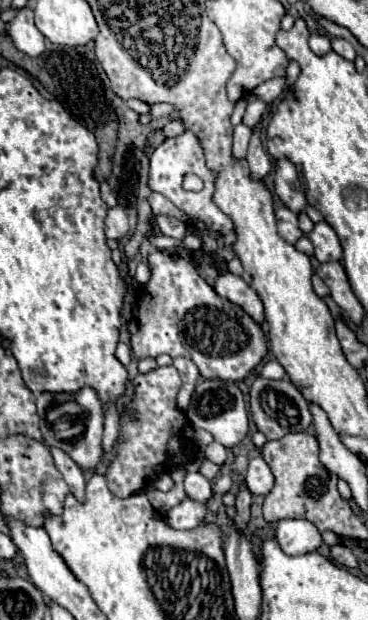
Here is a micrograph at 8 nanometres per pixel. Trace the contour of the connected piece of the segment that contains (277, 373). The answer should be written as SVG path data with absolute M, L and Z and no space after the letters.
M273 359L273 361L267 361L261 369L261 377L265 379L283 379L285 377L285 369Z

